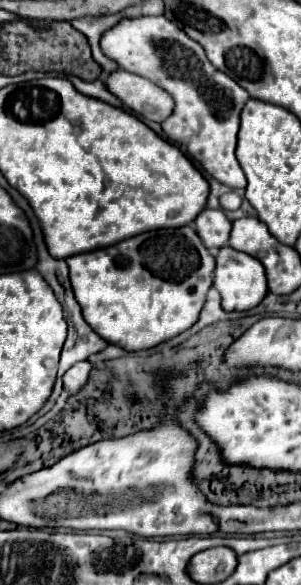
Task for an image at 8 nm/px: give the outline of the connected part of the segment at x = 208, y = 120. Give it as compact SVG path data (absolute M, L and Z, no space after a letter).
M133 17L121 19L115 27L101 35L101 51L121 69L147 77L175 99L175 111L161 125L165 136L175 143L185 143L187 153L219 183L231 189L247 185L243 169L235 157L239 113L249 99L249 93L231 77L215 69L201 45L185 37L165 17Z

